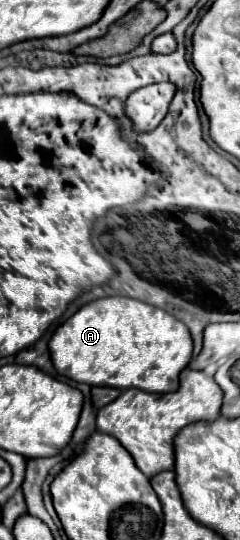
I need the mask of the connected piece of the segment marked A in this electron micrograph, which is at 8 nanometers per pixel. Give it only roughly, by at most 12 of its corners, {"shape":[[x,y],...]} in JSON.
{"shape":[[103,297],[49,351],[77,383],[171,393],[193,359],[185,323]]}

